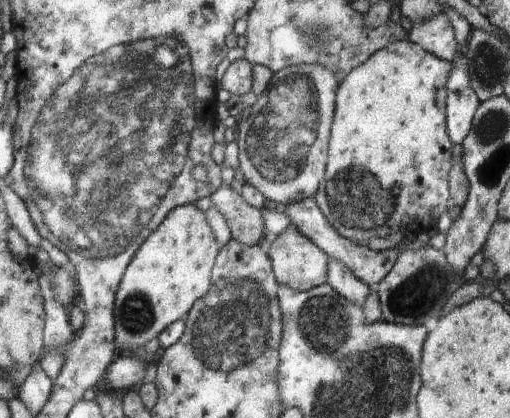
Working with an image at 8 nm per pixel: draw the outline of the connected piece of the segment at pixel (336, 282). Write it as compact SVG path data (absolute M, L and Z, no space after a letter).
M329 257L328 278L325 282L343 297L360 306L363 305L370 290L370 287L356 278L356 275L341 260L334 257Z

